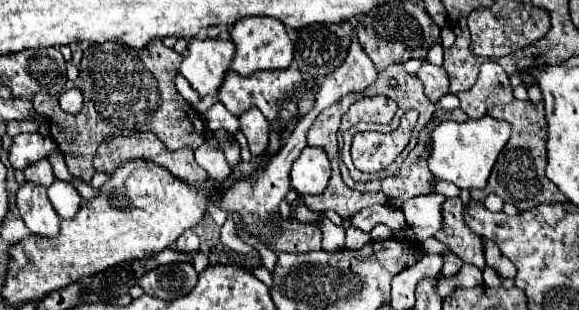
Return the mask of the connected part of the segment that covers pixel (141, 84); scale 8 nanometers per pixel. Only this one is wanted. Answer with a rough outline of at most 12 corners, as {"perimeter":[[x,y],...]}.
{"perimeter":[[161,41],[83,51],[77,115],[37,93],[69,173],[91,183],[103,133],[205,143],[177,93],[183,57]]}

